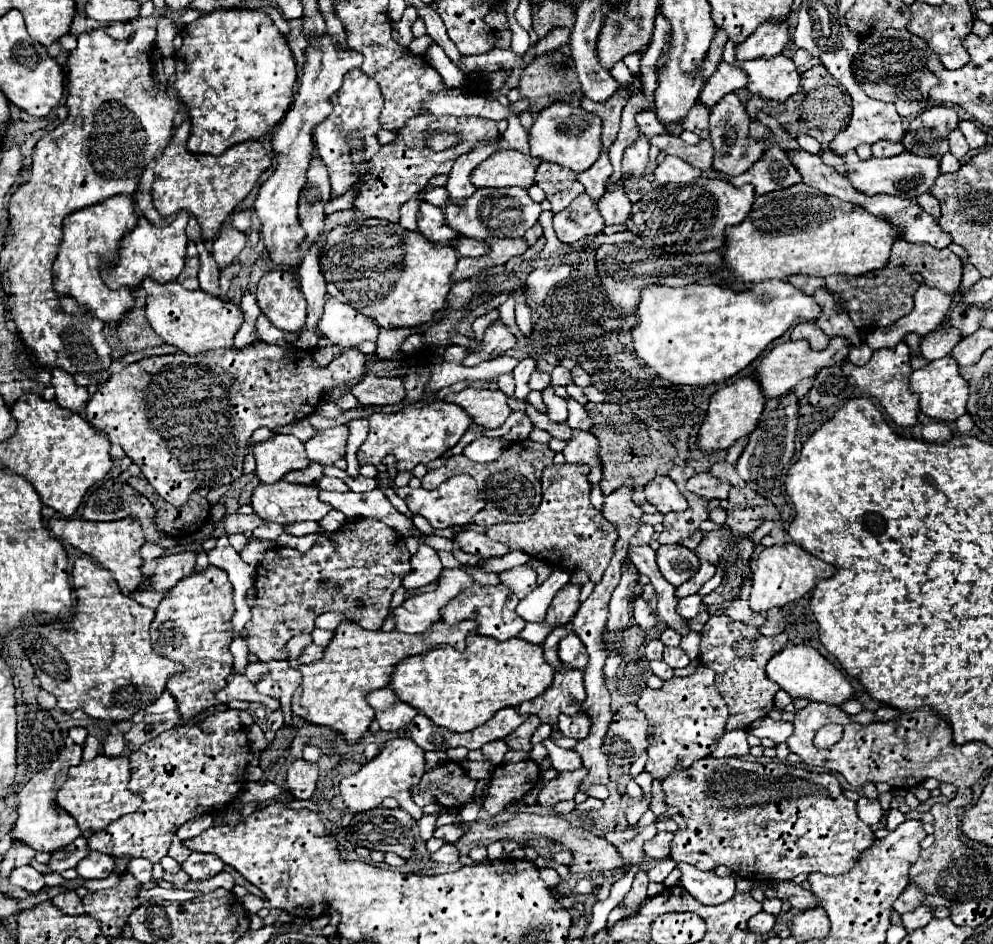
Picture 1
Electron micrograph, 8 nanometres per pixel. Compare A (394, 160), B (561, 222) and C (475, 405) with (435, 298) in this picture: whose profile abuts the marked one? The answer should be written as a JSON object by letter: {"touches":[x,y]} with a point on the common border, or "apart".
{"A":{"touches":[377,218]},"B":"apart","C":"apart"}

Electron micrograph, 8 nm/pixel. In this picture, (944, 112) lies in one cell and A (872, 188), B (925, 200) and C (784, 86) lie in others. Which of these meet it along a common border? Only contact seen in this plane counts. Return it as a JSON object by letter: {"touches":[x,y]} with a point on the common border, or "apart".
{"A":{"touches":[920,155]},"B":"apart","C":"apart"}

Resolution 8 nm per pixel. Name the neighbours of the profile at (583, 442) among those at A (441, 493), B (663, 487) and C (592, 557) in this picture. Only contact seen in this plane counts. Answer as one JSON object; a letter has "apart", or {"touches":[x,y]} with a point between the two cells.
{"A":"apart","B":"apart","C":{"touches":[585,471]}}

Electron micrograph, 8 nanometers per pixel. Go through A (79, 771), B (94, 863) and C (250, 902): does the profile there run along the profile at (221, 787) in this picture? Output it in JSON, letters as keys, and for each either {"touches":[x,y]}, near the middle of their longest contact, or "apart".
{"A":{"touches":[129,812]},"B":{"touches":[103,853]},"C":"apart"}

